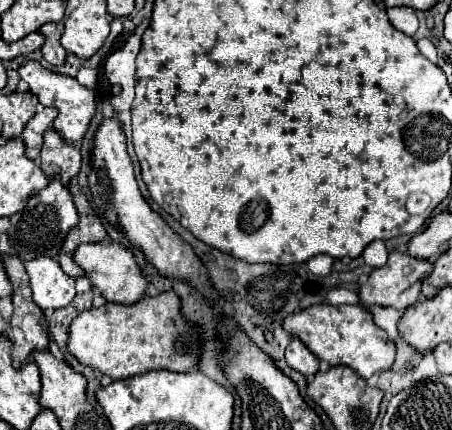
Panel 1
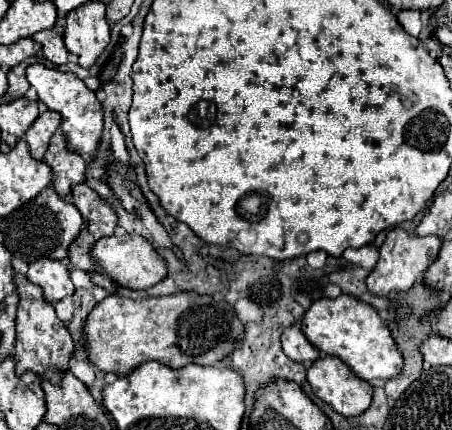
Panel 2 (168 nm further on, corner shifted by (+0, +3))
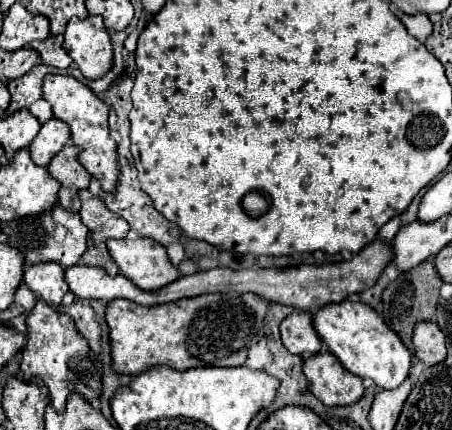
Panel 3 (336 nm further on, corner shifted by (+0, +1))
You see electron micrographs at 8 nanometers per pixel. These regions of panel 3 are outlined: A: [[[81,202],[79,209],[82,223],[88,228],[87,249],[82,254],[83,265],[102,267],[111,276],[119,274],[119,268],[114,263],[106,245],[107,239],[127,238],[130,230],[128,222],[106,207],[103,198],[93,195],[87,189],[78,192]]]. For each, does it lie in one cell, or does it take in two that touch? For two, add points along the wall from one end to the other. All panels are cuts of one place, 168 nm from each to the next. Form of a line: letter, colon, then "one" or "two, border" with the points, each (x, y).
A: one

